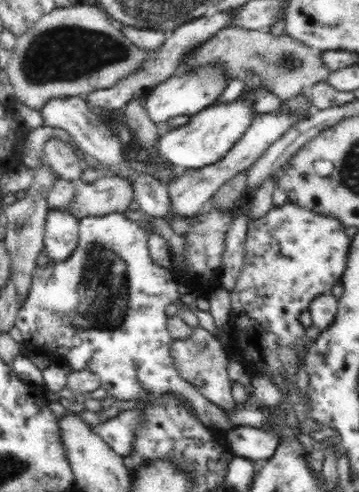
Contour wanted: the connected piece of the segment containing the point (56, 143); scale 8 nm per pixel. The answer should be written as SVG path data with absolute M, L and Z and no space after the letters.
M51 138L44 145L45 162L58 178L75 183L84 171L83 162L79 160L70 144Z

